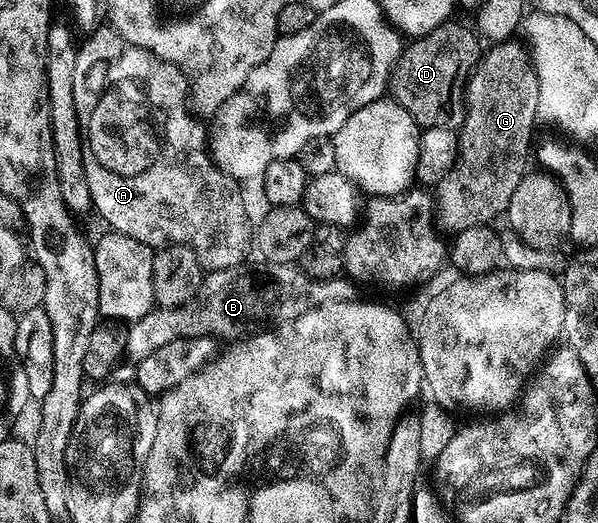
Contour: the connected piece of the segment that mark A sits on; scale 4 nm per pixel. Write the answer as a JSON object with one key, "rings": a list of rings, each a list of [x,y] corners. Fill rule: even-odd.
{"rings":[[[103,24],[99,30],[94,30],[83,41],[78,50],[76,58],[76,77],[72,80],[72,96],[76,96],[76,116],[80,124],[80,136],[82,137],[82,151],[84,152],[84,176],[88,180],[88,192],[92,192],[92,200],[94,201],[93,209],[98,210],[98,214],[107,222],[109,229],[116,234],[124,236],[132,236],[132,240],[140,240],[145,246],[151,248],[161,248],[171,244],[180,246],[190,246],[192,252],[196,252],[196,256],[200,260],[203,271],[223,270],[229,266],[239,265],[243,261],[242,257],[246,254],[246,245],[249,247],[252,242],[252,222],[246,219],[246,206],[242,203],[242,198],[238,195],[235,179],[230,178],[222,171],[214,162],[208,149],[208,130],[204,125],[201,126],[197,122],[199,119],[192,113],[191,107],[188,105],[188,83],[186,73],[176,64],[172,64],[168,60],[164,60],[160,56],[156,56],[152,51],[140,48],[136,44],[132,44],[114,30],[113,26]],[[136,74],[138,78],[142,78],[142,82],[126,82],[126,84],[136,84],[136,92],[132,90],[132,100],[134,106],[126,112],[126,122],[118,122],[110,124],[110,122],[88,122],[88,120],[98,120],[98,118],[79,118],[81,114],[96,114],[94,106],[98,102],[98,98],[102,98],[98,92],[102,92],[106,86],[112,86],[116,80],[120,80],[122,76],[130,76]]]}

